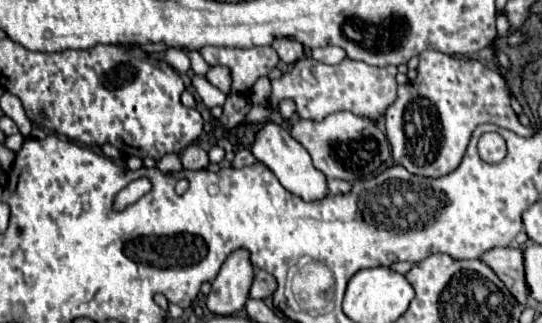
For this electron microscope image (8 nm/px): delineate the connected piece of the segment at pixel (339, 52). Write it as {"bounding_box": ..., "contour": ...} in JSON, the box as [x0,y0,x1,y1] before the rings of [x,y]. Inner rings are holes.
{"bounding_box":[312,46,346,66],"contour":[[[324,46],[324,48],[312,50],[312,58],[314,58],[316,62],[336,66],[336,64],[340,64],[340,62],[346,58],[346,52],[344,52],[342,48],[338,48],[338,46]]]}

